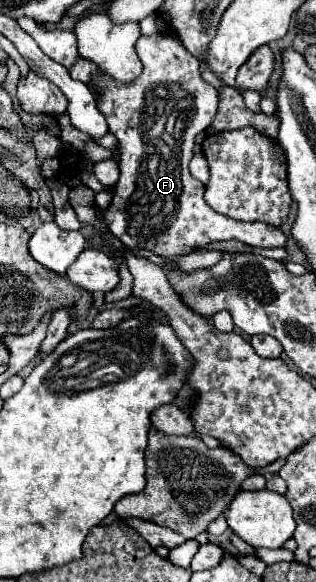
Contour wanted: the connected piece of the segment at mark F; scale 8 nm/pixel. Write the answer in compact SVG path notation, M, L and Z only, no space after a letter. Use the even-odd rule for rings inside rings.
M165 34L143 36L137 42L137 54L143 62L143 74L133 84L121 84L101 74L93 62L85 58L79 58L69 70L71 78L81 82L93 80L99 86L95 94L97 108L105 114L111 134L115 134L121 144L121 178L111 186L115 196L105 210L109 230L129 248L143 248L167 258L163 268L169 272L181 272L173 258L193 254L219 240L241 240L261 248L283 248L287 238L279 228L265 222L241 222L213 212L203 198L205 186L189 172L195 136L209 128L217 114L219 100L217 90L201 78L199 60ZM161 134L167 134L167 138L159 138Z

